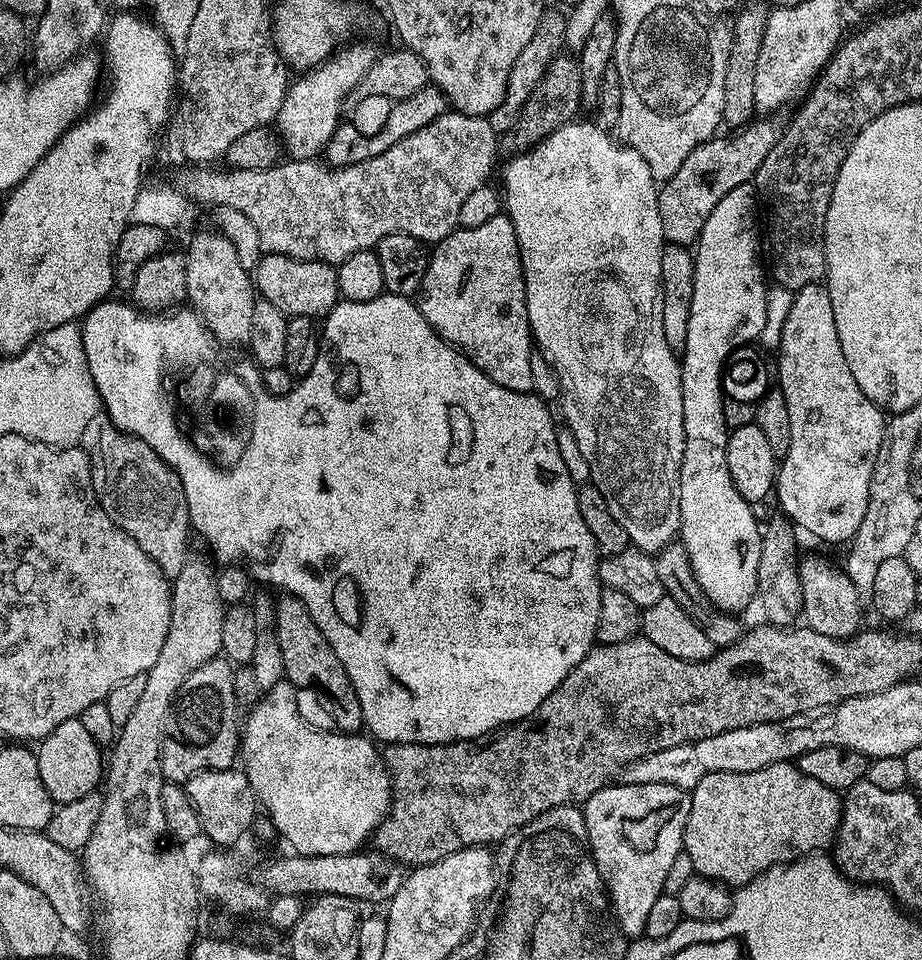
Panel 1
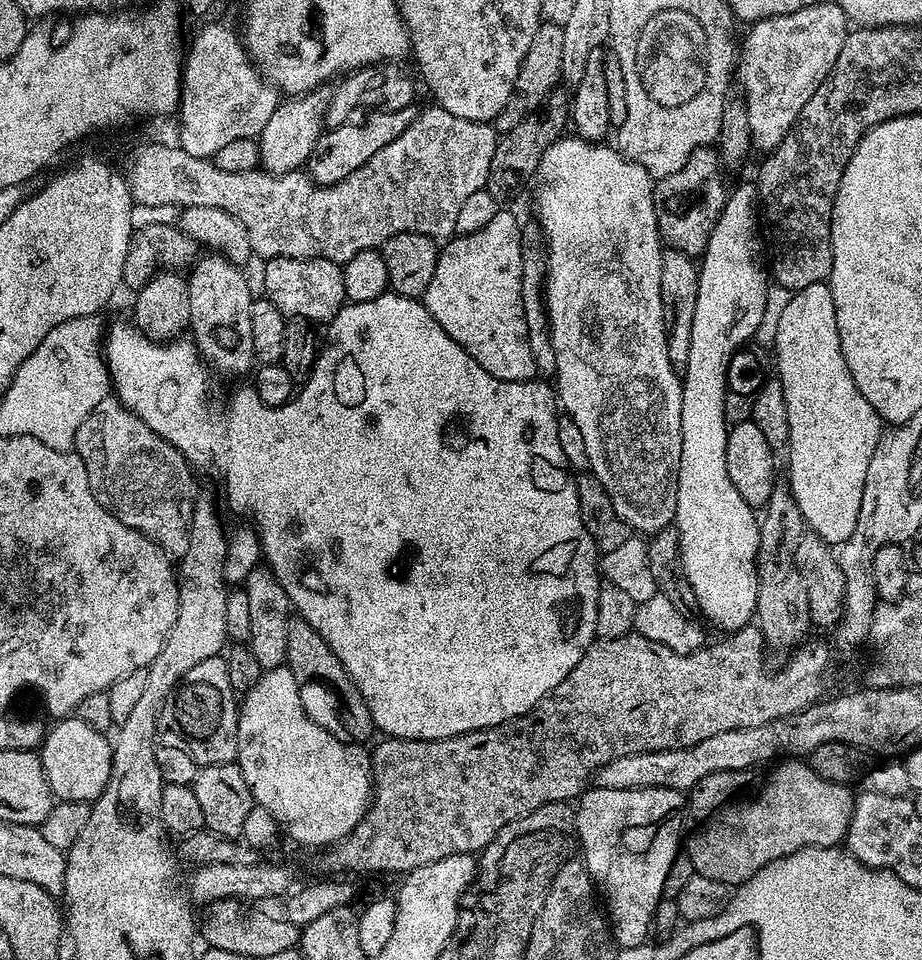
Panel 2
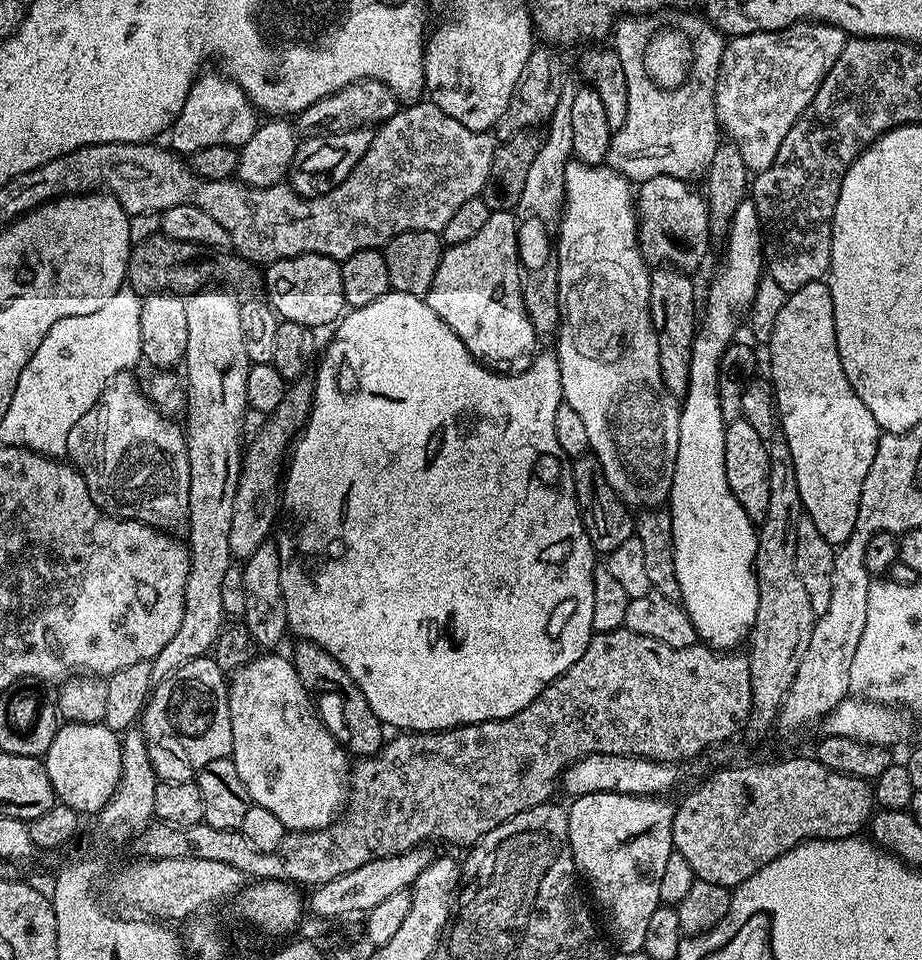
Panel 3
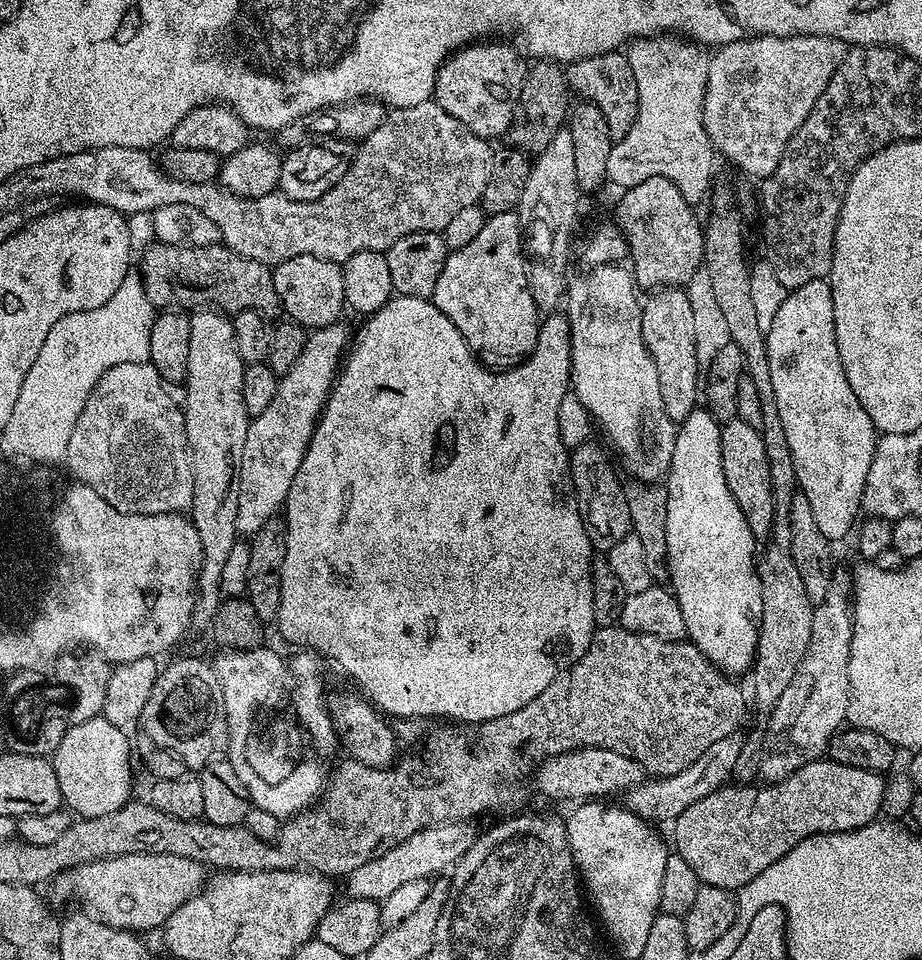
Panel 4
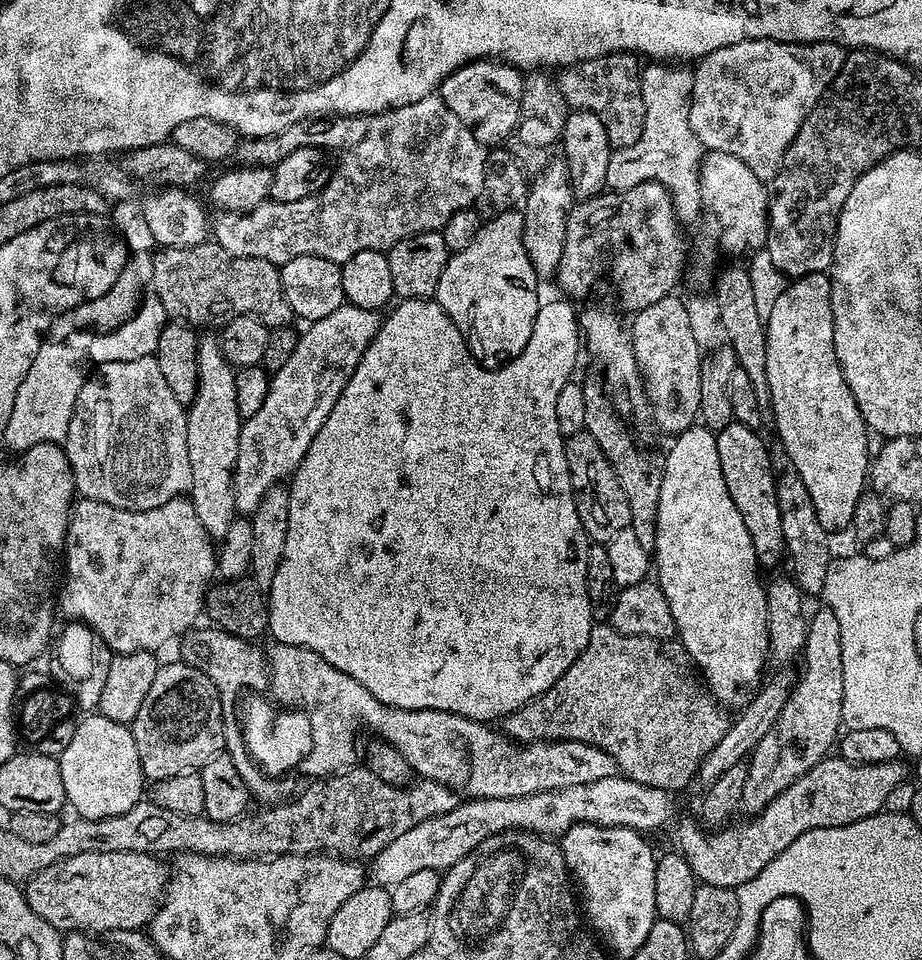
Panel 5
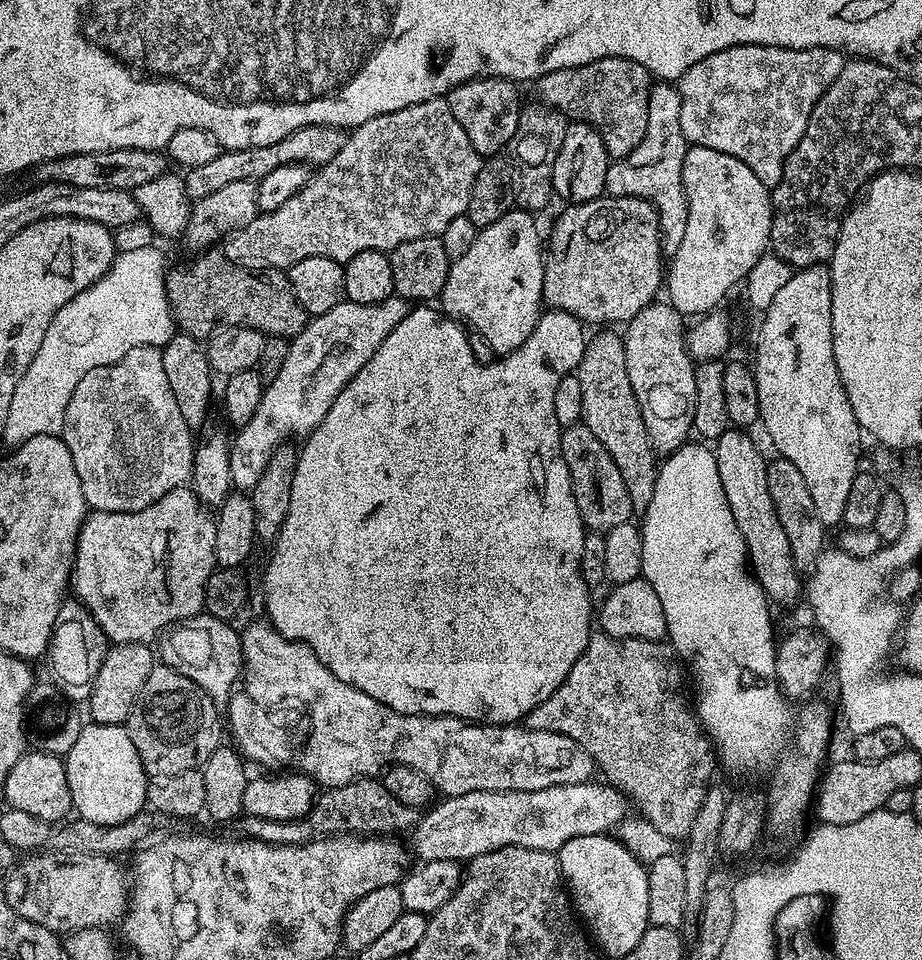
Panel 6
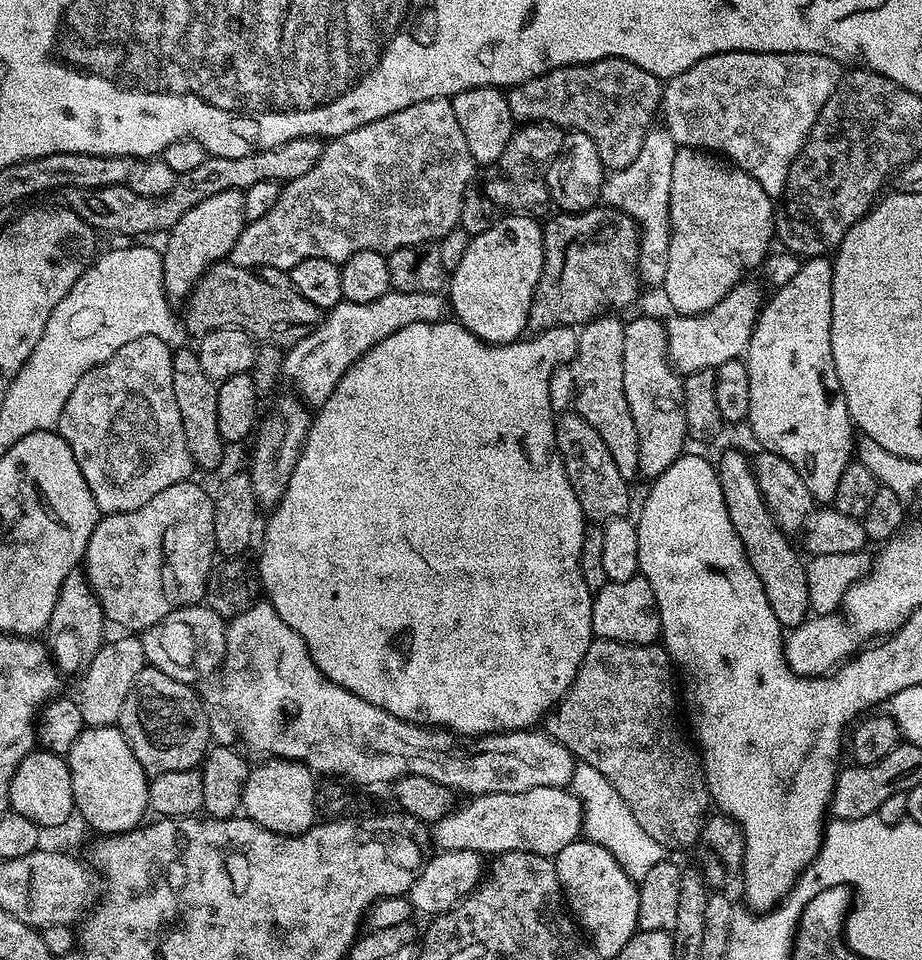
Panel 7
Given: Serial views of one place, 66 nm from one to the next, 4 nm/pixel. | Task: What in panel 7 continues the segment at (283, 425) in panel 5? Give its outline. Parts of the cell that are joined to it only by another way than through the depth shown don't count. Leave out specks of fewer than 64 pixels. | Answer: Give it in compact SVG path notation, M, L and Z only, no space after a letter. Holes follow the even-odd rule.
M390 290L382 297L376 298L372 302L350 303L341 301L335 307L329 309L321 319L320 324L306 336L297 342L294 347L287 349L284 356L284 375L288 381L296 388L295 393L307 405L319 406L324 404L326 398L333 393L334 386L344 376L346 370L366 352L388 338L390 334L397 333L405 326L414 325L415 322L430 322L443 319L448 312L447 299L441 293L407 293L406 291Z

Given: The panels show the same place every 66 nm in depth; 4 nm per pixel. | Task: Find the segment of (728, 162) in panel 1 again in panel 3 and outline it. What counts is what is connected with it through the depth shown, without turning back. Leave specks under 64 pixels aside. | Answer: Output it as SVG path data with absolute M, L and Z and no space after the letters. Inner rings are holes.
M655 176L639 185L636 202L636 223L640 229L640 249L644 259L652 266L671 266L685 274L695 273L695 268L708 256L708 242L713 239L708 229L708 201L705 193L689 181Z

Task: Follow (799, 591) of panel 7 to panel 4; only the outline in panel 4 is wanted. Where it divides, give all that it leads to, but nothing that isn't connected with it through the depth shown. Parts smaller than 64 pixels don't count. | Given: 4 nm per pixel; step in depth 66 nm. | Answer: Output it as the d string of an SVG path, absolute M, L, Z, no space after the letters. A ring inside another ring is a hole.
M738 418L725 420L720 426L720 441L722 474L726 474L726 486L730 486L734 502L738 502L738 510L742 510L746 526L750 526L750 534L757 538L771 536L772 523L776 517L776 499L770 486L770 462L766 462L766 446L760 430L754 426L746 426L746 422Z

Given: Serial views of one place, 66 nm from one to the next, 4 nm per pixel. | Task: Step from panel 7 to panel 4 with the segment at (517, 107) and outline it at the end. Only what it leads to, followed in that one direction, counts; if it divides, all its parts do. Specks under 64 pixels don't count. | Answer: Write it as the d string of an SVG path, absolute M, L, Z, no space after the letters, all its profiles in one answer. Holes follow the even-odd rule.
M623 51L594 54L585 60L575 60L564 68L564 79L573 93L580 95L581 101L598 106L602 110L602 118L606 118L606 126L610 126L613 141L626 138L630 134L630 126L634 126L634 118L638 114L638 86L634 82L634 70L630 70L630 62Z

